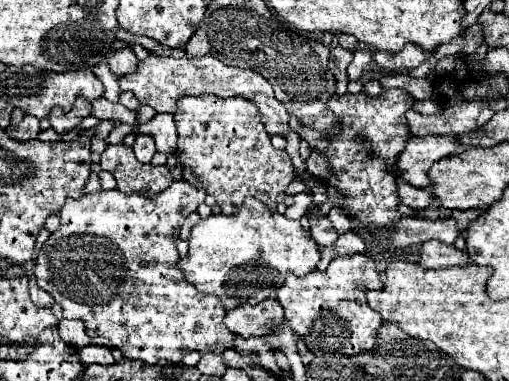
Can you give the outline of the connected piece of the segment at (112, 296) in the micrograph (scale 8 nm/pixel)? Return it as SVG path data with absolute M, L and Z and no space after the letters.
M181 180L181 182L173 182L167 190L163 190L157 198L145 198L143 194L123 194L119 190L103 190L103 192L97 192L97 194L87 194L79 200L75 198L69 198L65 202L65 206L61 208L61 226L57 228L57 232L53 232L47 242L43 244L41 248L41 254L39 254L39 260L37 260L37 266L35 266L35 276L37 276L37 284L41 290L45 290L47 294L51 294L55 298L55 302L63 308L63 318L69 318L69 320L81 320L85 322L85 332L89 336L105 336L113 342L115 348L119 348L123 352L125 358L129 360L141 360L145 364L157 364L159 360L169 360L169 362L181 362L181 358L195 350L195 352L201 352L201 354L223 354L225 350L233 348L233 334L231 330L225 326L223 318L227 314L225 306L221 304L221 300L215 296L215 294L201 294L197 292L183 276L183 272L177 268L177 262L179 262L179 254L177 254L177 248L175 248L175 242L179 238L179 230L185 222L185 218L197 210L199 204L203 204L205 200L205 190L201 188L195 188L191 186L189 182Z

